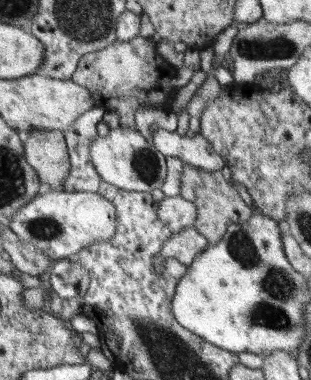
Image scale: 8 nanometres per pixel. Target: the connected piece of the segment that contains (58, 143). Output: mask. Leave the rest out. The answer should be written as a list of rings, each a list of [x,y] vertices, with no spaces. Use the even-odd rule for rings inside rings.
[[[37,128],[27,132],[18,131],[18,134],[25,148],[26,160],[37,172],[39,179],[52,190],[61,190],[71,165],[64,134],[56,129]]]

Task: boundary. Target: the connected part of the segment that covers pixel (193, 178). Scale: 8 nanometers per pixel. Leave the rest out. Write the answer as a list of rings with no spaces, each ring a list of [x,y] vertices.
[[[183,163],[183,180],[181,180],[180,195],[185,200],[196,205],[197,217],[194,228],[209,240],[214,246],[222,240],[224,233],[231,224],[240,224],[251,218],[253,208],[248,206],[237,191],[235,184],[229,183],[222,175],[222,171],[206,172],[201,168],[194,168]]]

